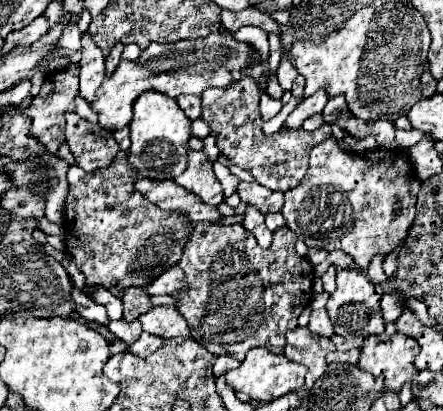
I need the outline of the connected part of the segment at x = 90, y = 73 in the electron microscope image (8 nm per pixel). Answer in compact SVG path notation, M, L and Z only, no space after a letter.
M85 32L81 36L81 96L91 102L97 88L101 86L103 78L105 78L105 56L101 54L101 50L97 48L97 44L93 42L93 38L89 36L89 32Z

